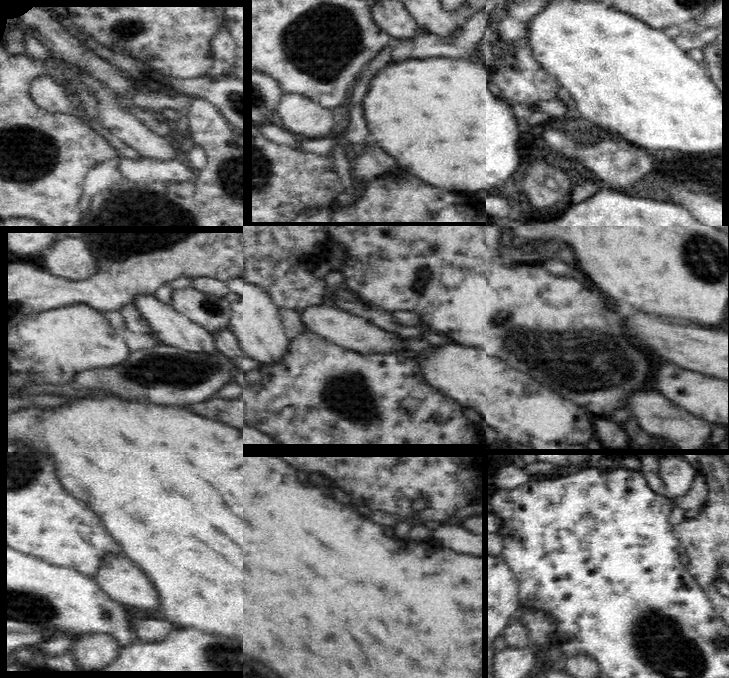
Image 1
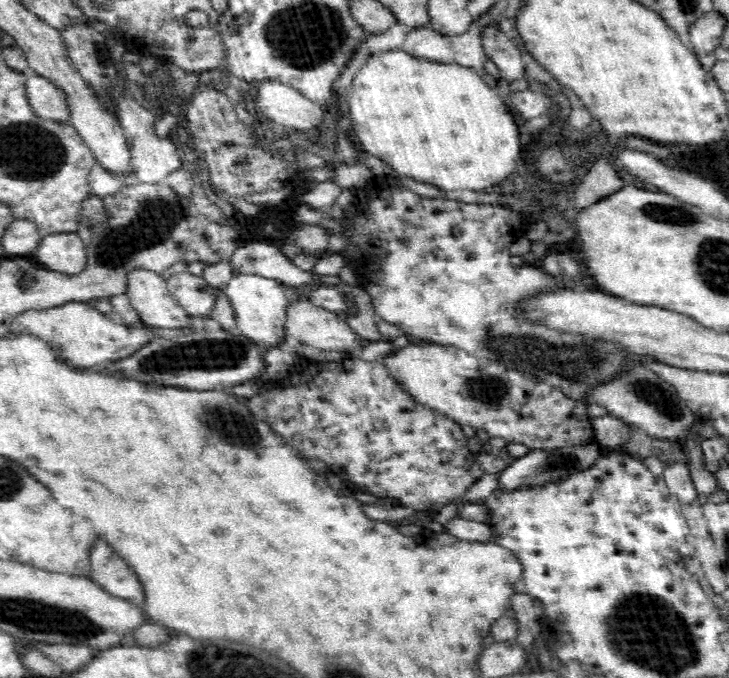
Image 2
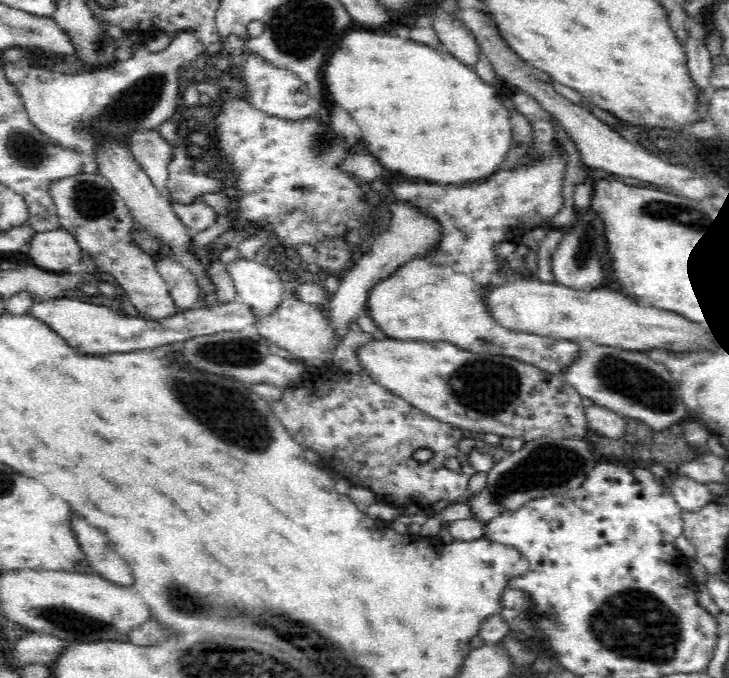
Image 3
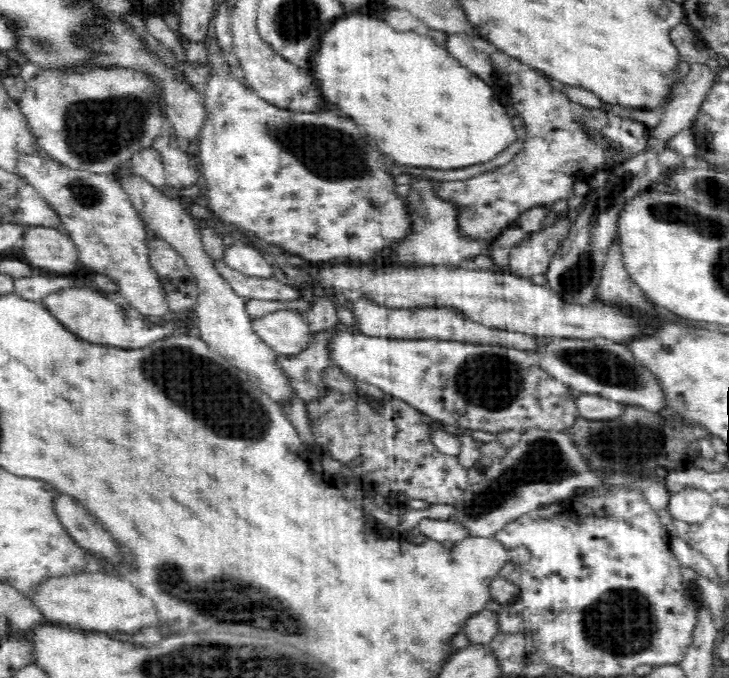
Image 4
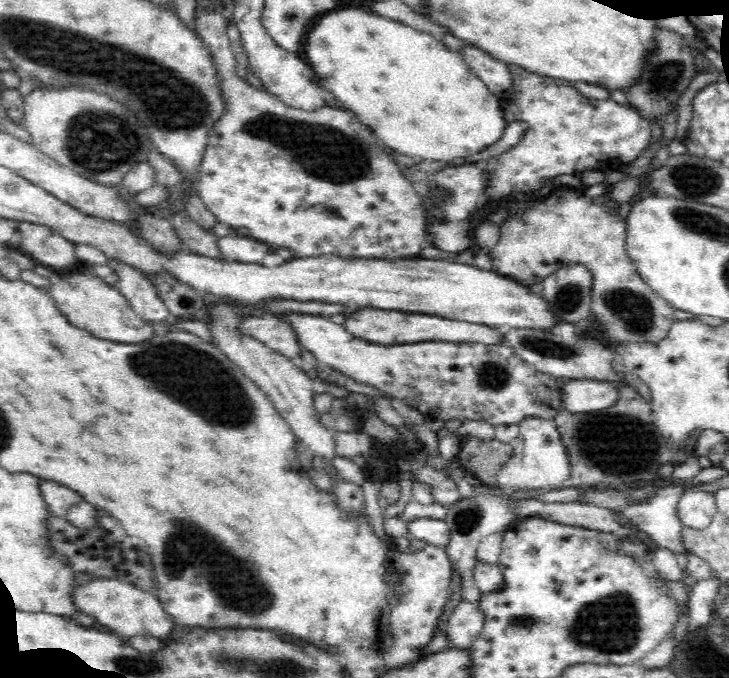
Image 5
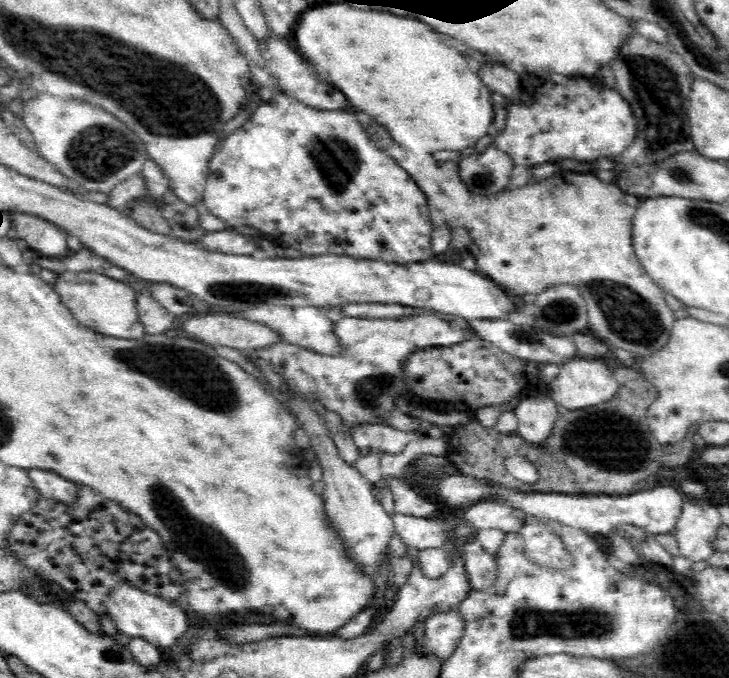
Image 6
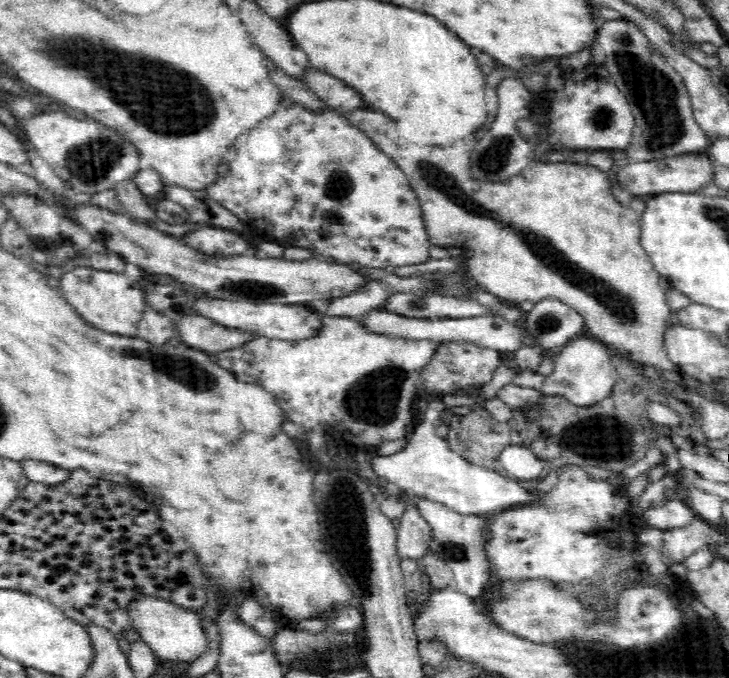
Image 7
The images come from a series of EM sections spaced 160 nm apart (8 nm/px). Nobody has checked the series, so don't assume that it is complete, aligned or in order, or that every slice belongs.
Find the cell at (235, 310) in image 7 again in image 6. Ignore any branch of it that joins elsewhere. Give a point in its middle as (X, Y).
(307, 327)

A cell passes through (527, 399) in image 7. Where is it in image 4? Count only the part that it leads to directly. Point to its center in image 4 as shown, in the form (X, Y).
(545, 467)

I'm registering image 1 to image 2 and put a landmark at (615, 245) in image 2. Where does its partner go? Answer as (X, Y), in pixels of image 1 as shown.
(609, 241)

